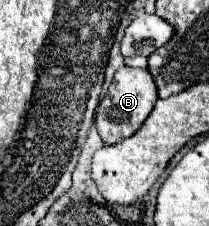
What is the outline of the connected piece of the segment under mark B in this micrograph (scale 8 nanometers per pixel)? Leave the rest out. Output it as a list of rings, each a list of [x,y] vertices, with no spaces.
[[[128,65],[120,67],[108,87],[106,97],[100,101],[98,113],[96,113],[96,129],[102,141],[106,145],[114,145],[120,139],[134,135],[140,129],[140,125],[146,121],[150,111],[154,109],[156,101],[158,101],[158,91],[156,91],[154,77],[150,75],[148,69],[136,69]]]

